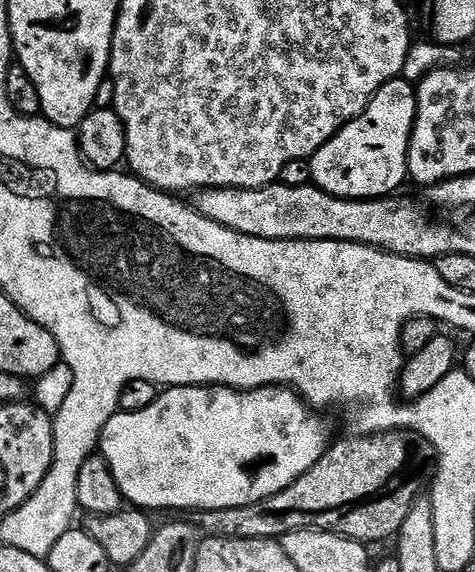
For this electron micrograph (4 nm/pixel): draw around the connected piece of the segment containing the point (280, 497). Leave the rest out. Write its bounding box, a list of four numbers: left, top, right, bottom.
[184,428,436,545]

